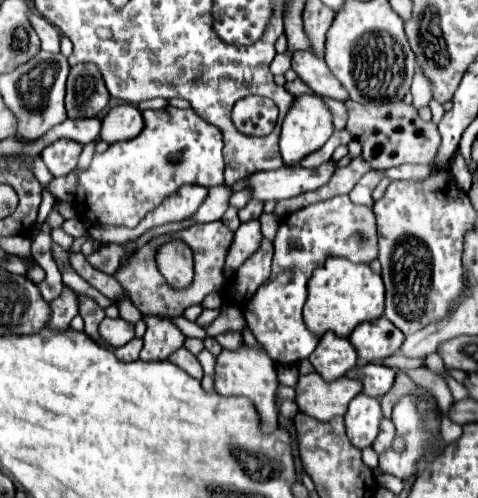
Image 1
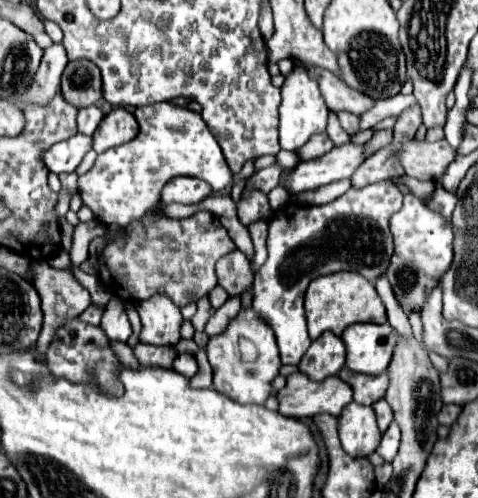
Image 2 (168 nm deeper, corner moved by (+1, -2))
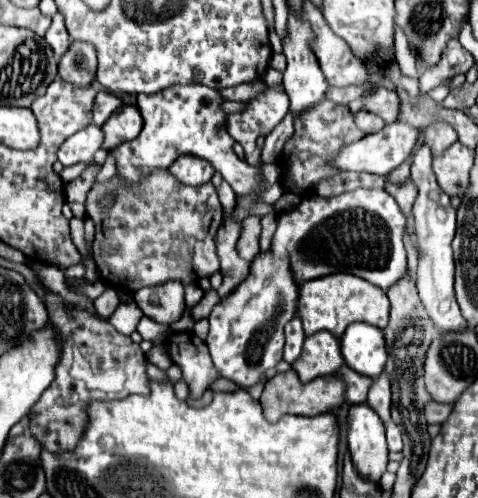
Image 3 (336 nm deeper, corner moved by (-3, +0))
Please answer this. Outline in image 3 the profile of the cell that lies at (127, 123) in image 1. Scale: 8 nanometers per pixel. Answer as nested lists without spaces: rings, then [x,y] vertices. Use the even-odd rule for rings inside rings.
[[[122,106],[118,108],[102,126],[104,130],[104,148],[114,150],[116,146],[134,140],[142,130],[142,116],[136,106]]]

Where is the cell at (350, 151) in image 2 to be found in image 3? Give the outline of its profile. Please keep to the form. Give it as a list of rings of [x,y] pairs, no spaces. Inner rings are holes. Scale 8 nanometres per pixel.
[[[394,122],[394,124],[386,124],[380,132],[376,134],[368,134],[362,140],[346,146],[340,150],[338,158],[334,160],[334,166],[340,170],[354,170],[354,172],[370,172],[370,174],[380,174],[386,176],[390,174],[394,168],[398,168],[400,164],[404,164],[412,150],[418,144],[418,136],[420,130],[406,124],[406,122]]]

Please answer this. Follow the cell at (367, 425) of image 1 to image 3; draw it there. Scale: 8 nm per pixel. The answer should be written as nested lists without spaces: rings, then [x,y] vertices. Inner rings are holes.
[[[366,404],[350,408],[348,446],[356,472],[366,480],[378,482],[388,466],[388,448],[382,420]]]

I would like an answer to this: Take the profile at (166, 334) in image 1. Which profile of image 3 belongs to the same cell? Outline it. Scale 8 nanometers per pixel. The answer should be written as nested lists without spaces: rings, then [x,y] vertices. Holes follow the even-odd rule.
[[[168,280],[168,284],[142,288],[134,294],[134,300],[148,318],[160,324],[172,324],[182,316],[186,308],[184,284],[180,284],[178,280]]]

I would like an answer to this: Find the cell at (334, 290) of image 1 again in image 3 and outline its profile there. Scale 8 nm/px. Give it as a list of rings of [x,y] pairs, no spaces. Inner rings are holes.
[[[330,274],[324,278],[308,280],[300,288],[298,316],[306,336],[316,334],[318,330],[328,330],[340,338],[352,322],[366,322],[376,328],[384,328],[388,324],[388,310],[390,302],[386,292],[354,274]]]

